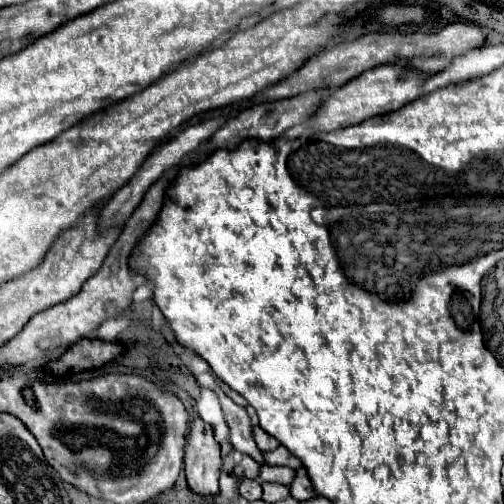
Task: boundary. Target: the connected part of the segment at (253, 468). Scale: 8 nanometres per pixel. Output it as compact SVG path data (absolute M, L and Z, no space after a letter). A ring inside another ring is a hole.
M243 456L241 464L235 466L235 474L237 474L239 478L251 478L251 480L255 480L255 478L259 476L259 468L261 468L259 462L255 462L255 460L249 458L249 456Z

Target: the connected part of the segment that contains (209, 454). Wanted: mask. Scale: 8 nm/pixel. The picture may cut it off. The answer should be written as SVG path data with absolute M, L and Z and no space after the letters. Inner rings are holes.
M201 418L193 420L187 436L185 470L187 470L187 486L191 492L199 496L219 494L217 484L221 470L219 444L213 438L213 428L205 424Z

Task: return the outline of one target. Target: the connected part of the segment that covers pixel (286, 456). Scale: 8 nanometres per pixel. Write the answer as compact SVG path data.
M279 446L277 450L269 452L269 454L263 454L265 456L265 462L271 464L271 466L289 466L293 470L299 470L303 464L299 458L295 458L285 446Z

